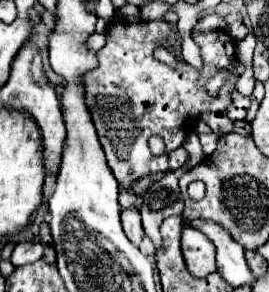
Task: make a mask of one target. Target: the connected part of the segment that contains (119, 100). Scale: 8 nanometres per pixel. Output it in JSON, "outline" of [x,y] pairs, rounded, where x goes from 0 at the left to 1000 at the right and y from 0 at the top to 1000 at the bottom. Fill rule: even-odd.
{"outline":[[[435,72],[420,79],[390,127],[398,127],[398,154],[361,175],[361,202],[368,202],[368,229],[331,243],[309,264],[316,284],[316,339],[323,339],[323,366],[338,380],[368,483],[383,497],[383,517],[398,531],[398,565],[413,579],[413,592],[428,599],[442,647],[480,647],[502,620],[517,620],[517,606],[584,592],[584,586],[621,586],[621,524],[673,503],[695,476],[695,462],[710,462],[725,449],[725,428],[740,414],[740,394],[762,380],[799,380],[822,387],[859,360],[859,305],[874,298],[888,250],[859,250],[844,291],[822,305],[822,318],[807,332],[770,325],[762,312],[762,284],[784,257],[799,257],[807,243],[822,243],[814,229],[792,223],[762,223],[755,236],[725,236],[703,216],[665,209],[665,236],[636,236],[613,216],[591,216],[569,195],[569,175],[584,161],[636,161],[621,147],[621,120],[651,113],[613,72],[554,72],[554,79],[524,79],[524,86],[480,86],[465,72]],[[561,462],[591,462],[613,476],[613,503],[621,524],[584,538],[554,517],[546,503],[546,476]]]}

